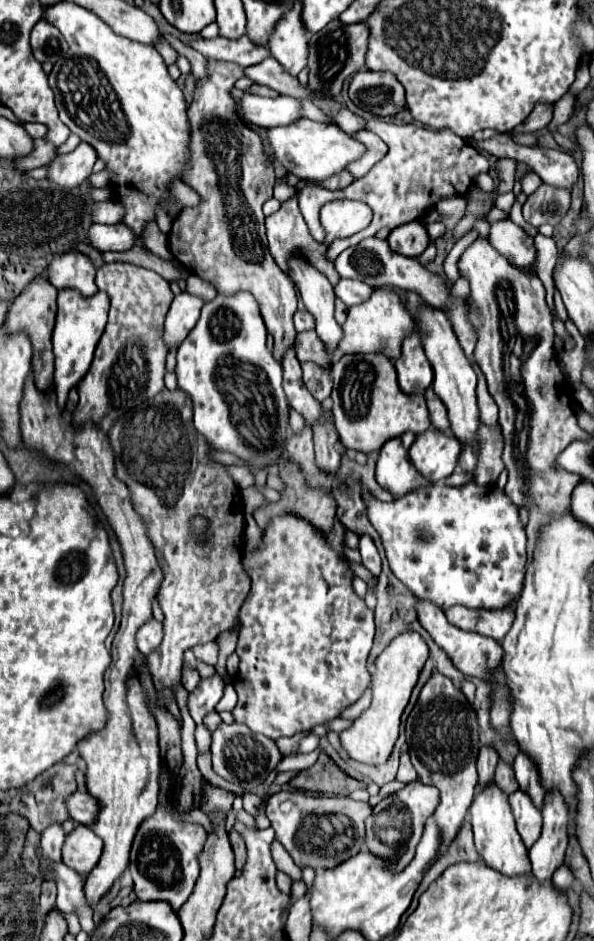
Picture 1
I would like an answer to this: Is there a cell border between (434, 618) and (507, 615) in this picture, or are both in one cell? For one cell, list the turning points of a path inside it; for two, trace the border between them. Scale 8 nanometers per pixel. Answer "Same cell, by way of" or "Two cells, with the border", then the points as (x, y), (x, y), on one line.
Two cells, with the border (444, 611), (447, 620), (451, 624), (463, 630), (488, 636), (493, 638), (494, 641), (500, 641)

